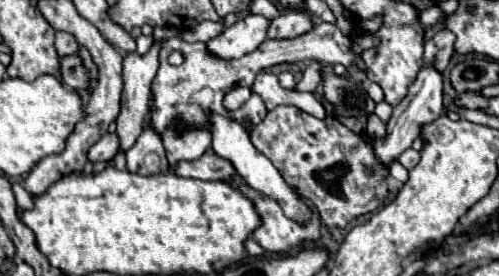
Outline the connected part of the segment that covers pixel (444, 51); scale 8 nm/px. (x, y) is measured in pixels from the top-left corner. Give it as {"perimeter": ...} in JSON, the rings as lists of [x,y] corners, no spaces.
{"perimeter":[[[441,29],[425,43],[425,63],[435,63],[439,71],[443,71],[453,55],[455,35],[449,29]]]}

